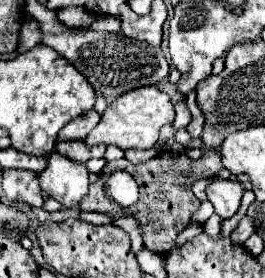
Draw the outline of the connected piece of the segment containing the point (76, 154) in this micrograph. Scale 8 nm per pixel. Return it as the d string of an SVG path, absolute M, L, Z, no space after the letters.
M77 140L77 142L63 142L63 144L57 144L57 152L59 152L61 156L67 156L67 158L73 160L73 162L85 164L89 158L103 158L105 146L87 148L87 144L83 144L81 140Z

